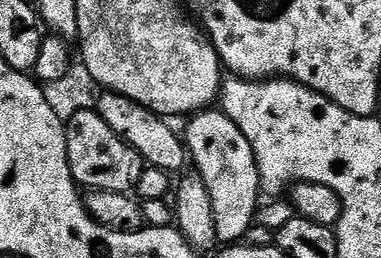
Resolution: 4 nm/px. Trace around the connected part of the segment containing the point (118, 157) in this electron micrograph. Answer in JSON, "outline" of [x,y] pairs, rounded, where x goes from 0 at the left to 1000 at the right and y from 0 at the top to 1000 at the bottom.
{"outline":[[[249,422],[210,426],[178,465],[171,527],[181,643],[202,725],[231,744],[276,736],[302,752],[333,752],[365,713],[367,674],[383,647],[378,616],[291,504]]]}

